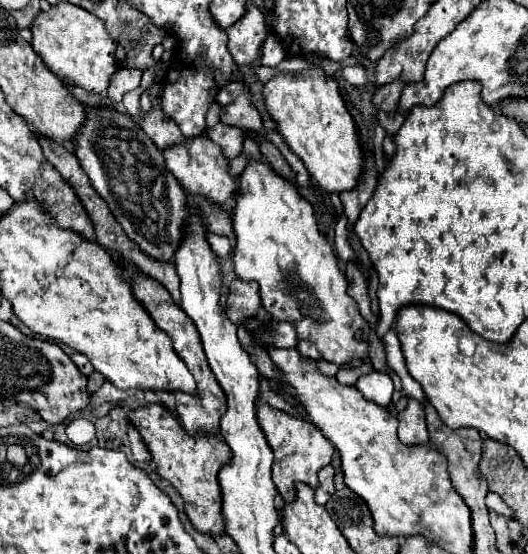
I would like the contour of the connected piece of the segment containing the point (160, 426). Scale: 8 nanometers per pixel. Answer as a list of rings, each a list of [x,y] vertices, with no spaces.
[[[144,405],[128,413],[130,423],[140,433],[146,443],[152,461],[156,463],[156,473],[168,479],[184,499],[184,513],[190,523],[204,535],[222,535],[224,533],[224,517],[222,517],[222,493],[218,487],[218,471],[222,465],[230,461],[230,447],[214,433],[198,431],[196,435],[188,435],[178,419],[164,409],[162,405]]]

